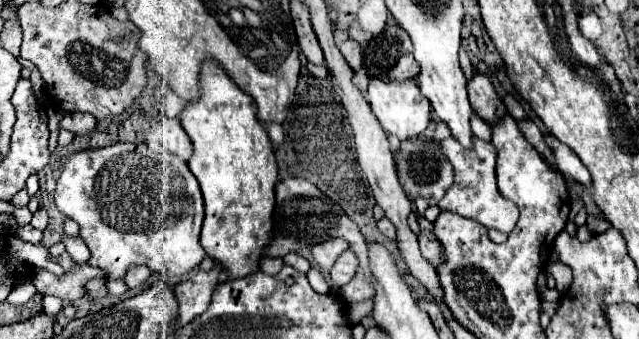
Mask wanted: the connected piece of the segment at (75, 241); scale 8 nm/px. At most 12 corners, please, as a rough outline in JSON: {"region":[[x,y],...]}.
{"region":[[63,233],[62,242],[76,263],[88,263],[90,252],[81,237]]}

